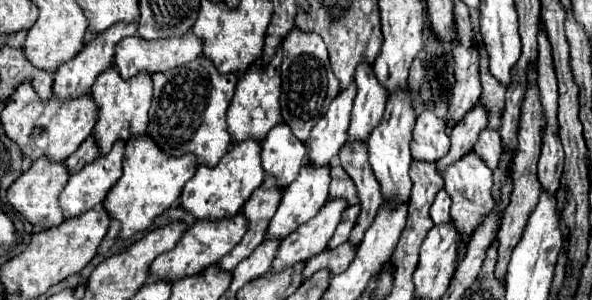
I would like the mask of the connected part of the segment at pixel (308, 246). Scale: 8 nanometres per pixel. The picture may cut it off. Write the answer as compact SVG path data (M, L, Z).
M332 199L318 211L316 217L306 221L306 225L300 225L294 233L290 233L290 237L282 239L282 245L280 245L280 251L276 255L272 269L280 271L288 265L306 261L308 257L324 251L346 207L348 203L344 199Z

